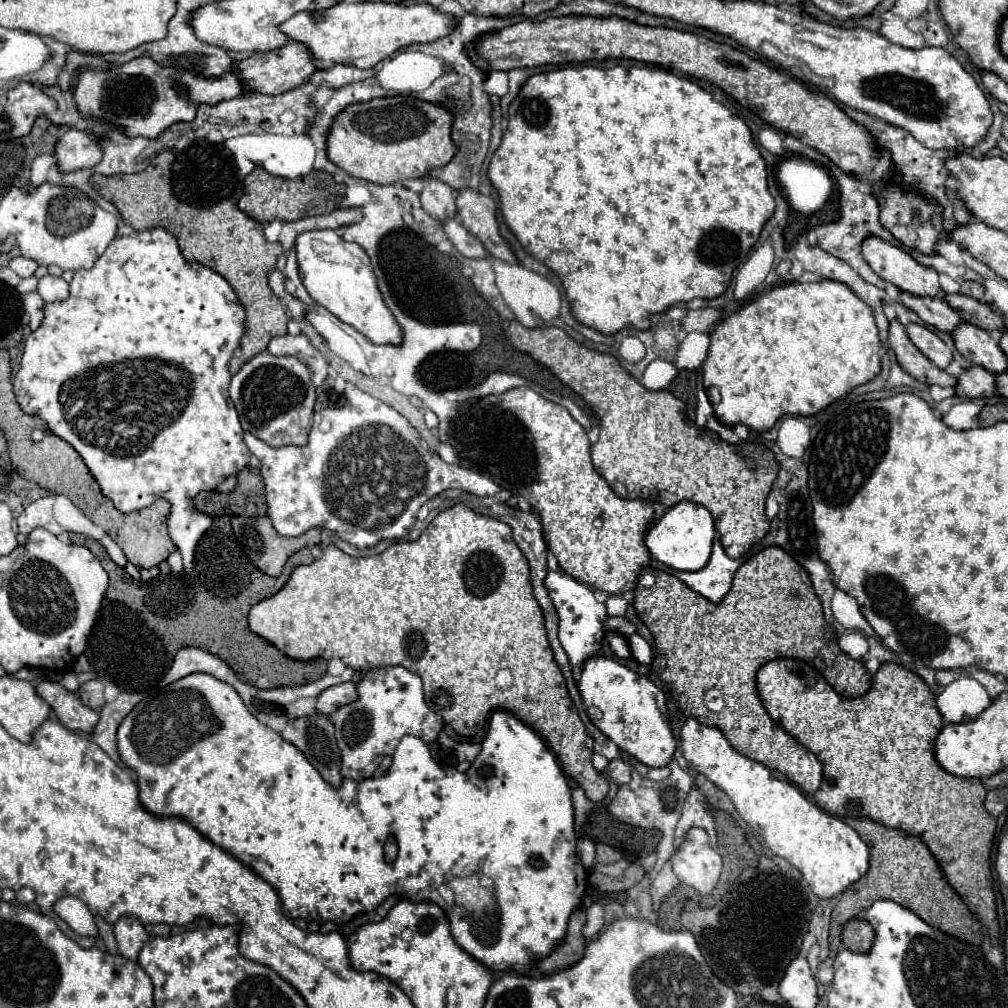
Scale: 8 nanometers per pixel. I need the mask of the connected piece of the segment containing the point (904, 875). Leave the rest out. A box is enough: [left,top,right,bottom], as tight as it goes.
[830,819,982,947]

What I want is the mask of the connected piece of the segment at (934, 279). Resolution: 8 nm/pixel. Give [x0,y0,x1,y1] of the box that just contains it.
[862,237,942,297]

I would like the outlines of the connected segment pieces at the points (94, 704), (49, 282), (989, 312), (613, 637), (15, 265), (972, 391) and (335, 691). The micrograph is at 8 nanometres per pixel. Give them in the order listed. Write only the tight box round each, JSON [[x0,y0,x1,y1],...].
[[80,679,104,711],[38,275,70,303],[944,293,1004,331],[606,633,630,659],[8,257,38,277],[956,367,996,399],[316,681,356,715]]

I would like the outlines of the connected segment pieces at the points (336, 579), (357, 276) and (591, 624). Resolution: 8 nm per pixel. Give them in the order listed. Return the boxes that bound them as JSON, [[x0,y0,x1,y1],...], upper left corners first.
[[248,505,608,801],[296,229,402,345],[544,571,606,667]]

